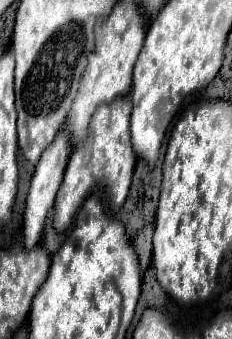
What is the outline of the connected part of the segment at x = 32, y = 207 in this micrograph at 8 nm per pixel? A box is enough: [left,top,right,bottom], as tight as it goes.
[24,133,72,249]

